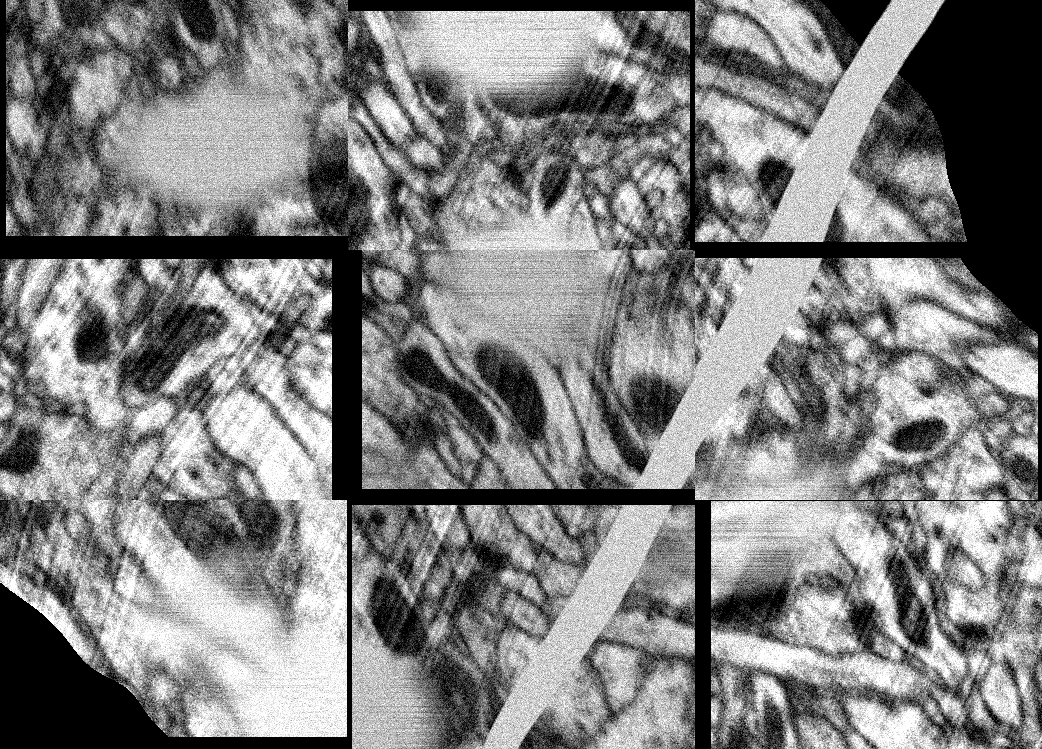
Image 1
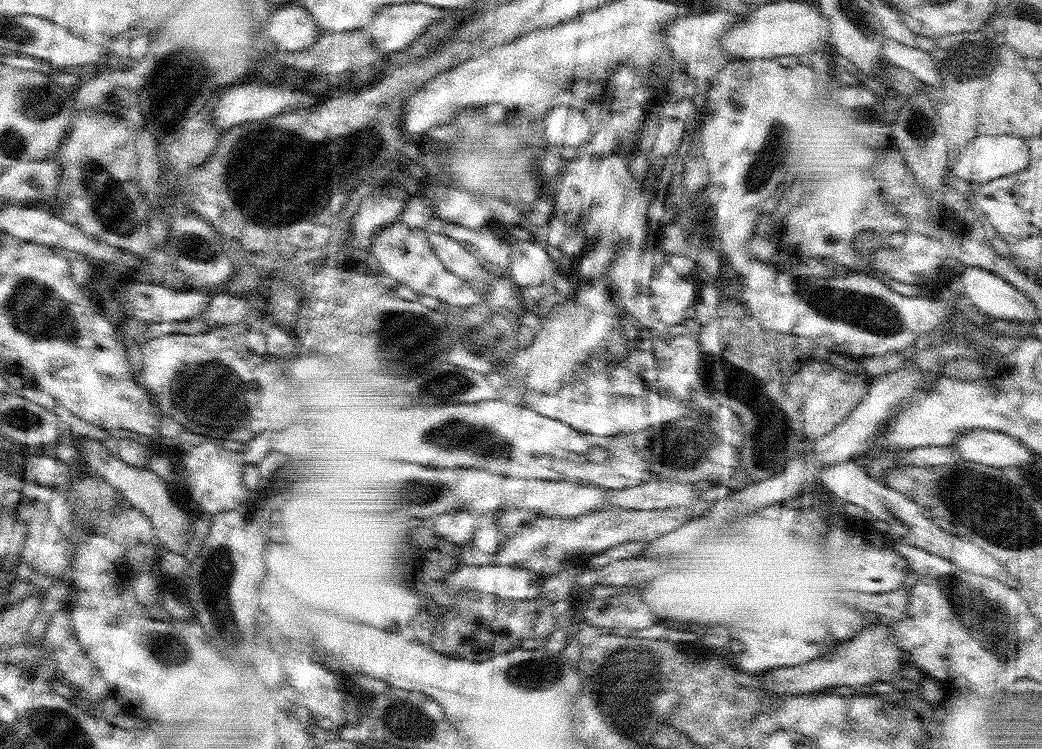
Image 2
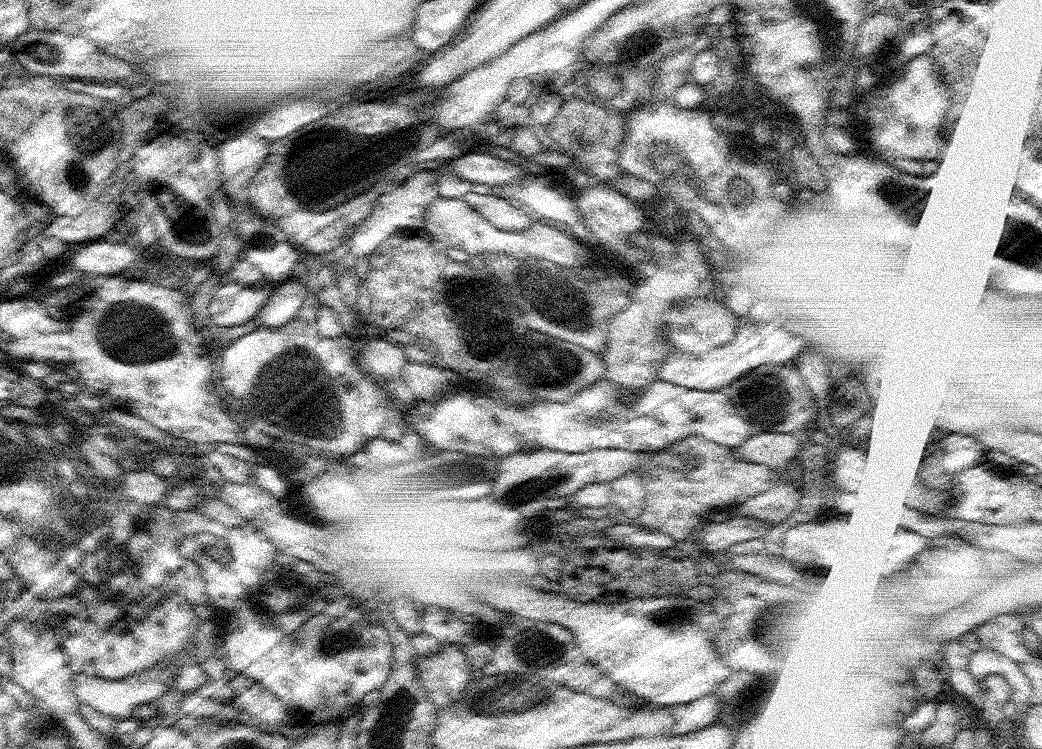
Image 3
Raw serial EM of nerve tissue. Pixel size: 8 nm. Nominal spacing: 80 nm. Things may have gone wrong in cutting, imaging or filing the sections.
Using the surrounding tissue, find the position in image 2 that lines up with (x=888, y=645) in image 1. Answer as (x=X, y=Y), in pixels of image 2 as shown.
(x=881, y=354)

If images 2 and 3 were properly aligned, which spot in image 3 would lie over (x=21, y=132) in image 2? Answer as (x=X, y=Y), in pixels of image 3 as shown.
(x=83, y=163)

